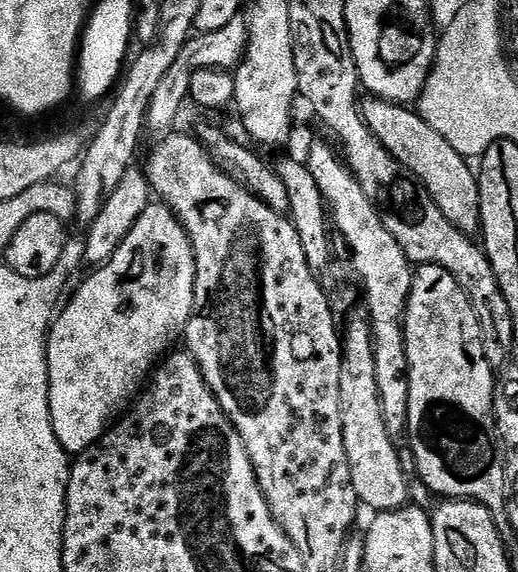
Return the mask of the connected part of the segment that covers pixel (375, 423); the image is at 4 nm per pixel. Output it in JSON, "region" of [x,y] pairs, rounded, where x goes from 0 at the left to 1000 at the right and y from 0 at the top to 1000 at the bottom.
{"region":[[[693,552],[678,559],[670,570],[664,570],[660,584],[660,642],[656,643],[656,720],[664,734],[664,790],[672,790],[672,818],[680,825],[680,853],[687,853],[687,867],[701,886],[707,885],[714,895],[736,895],[741,892],[774,892],[778,885],[790,879],[790,846],[788,834],[772,818],[772,806],[766,804],[768,780],[763,767],[749,762],[749,748],[741,748],[741,720],[734,720],[734,678],[726,678],[726,622],[722,621],[722,582],[714,572],[714,558],[705,552]]]}

